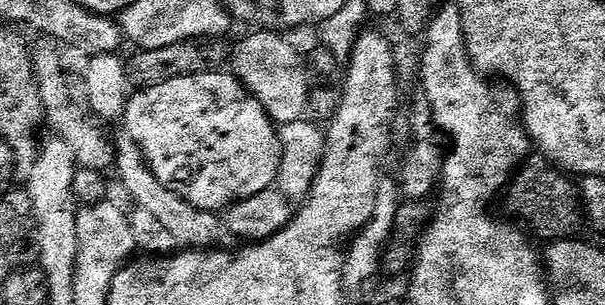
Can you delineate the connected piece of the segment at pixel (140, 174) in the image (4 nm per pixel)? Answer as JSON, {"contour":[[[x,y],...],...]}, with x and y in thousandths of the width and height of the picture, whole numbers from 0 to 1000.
{"contour":[[[220,469],[207,472],[193,492],[188,541],[192,557],[195,554],[210,633],[221,646],[225,672],[233,689],[253,702],[286,767],[293,800],[332,820],[374,816],[385,800],[382,793],[387,790],[387,774],[374,751],[369,721],[355,695],[331,689],[324,675],[314,672],[304,649],[294,646],[278,610],[268,607],[246,548],[231,485]]]}

